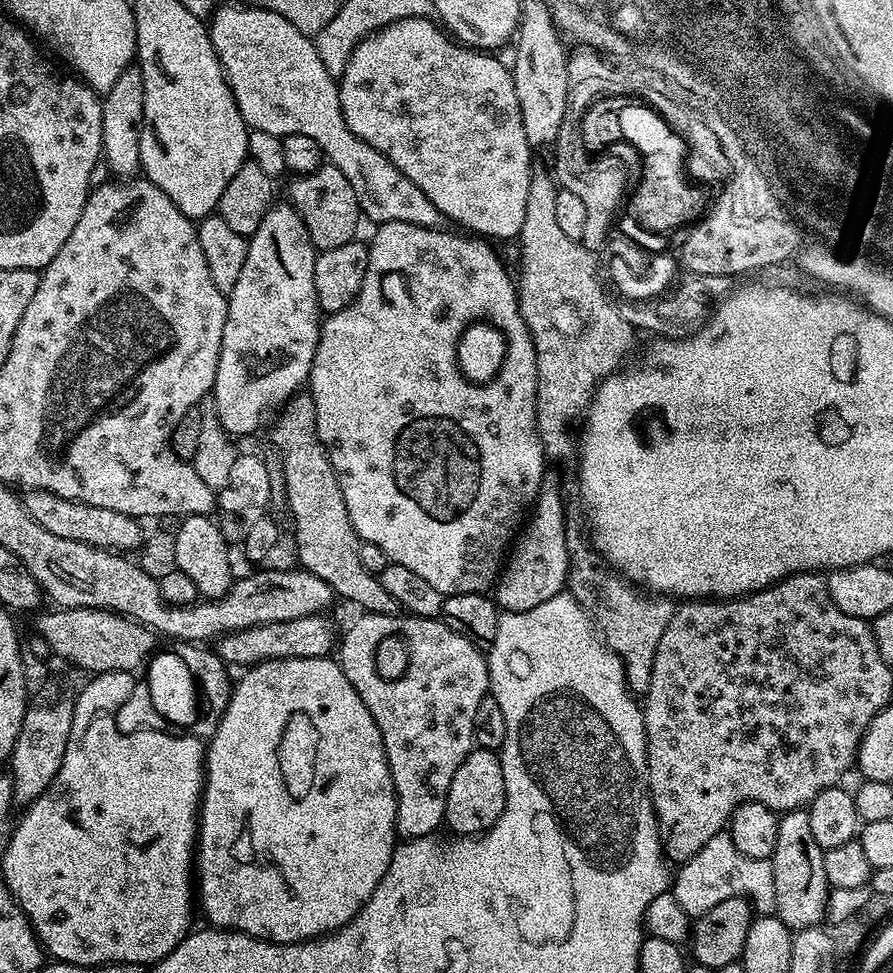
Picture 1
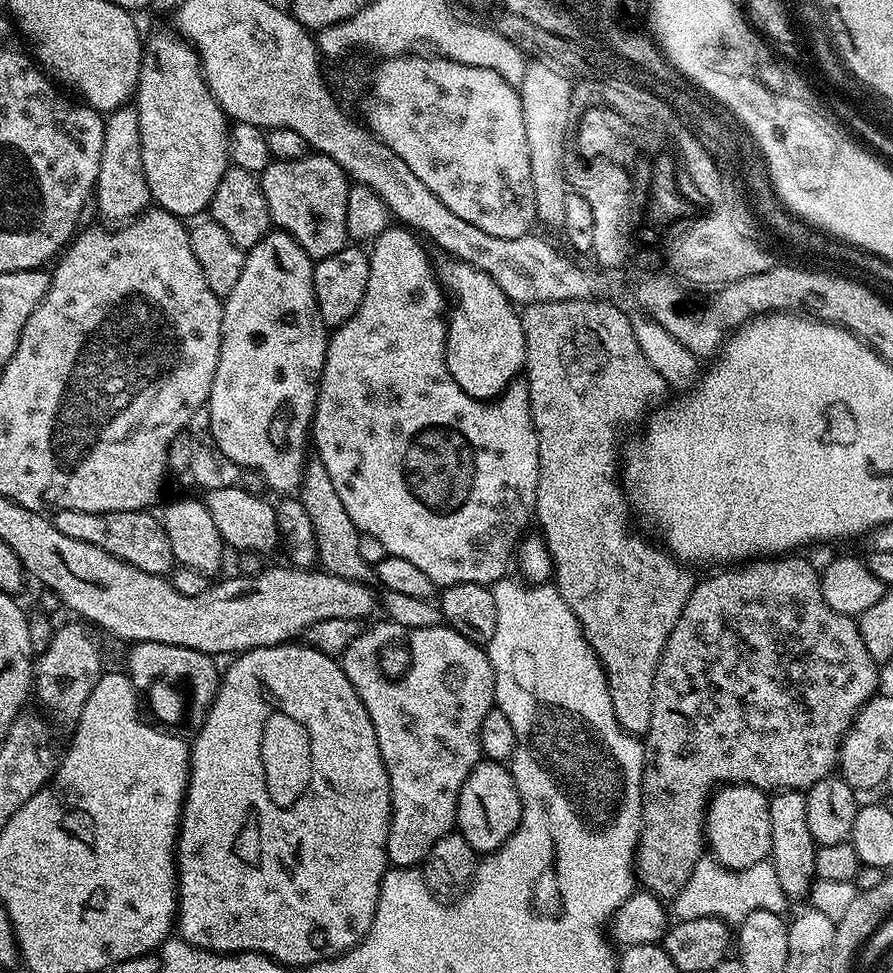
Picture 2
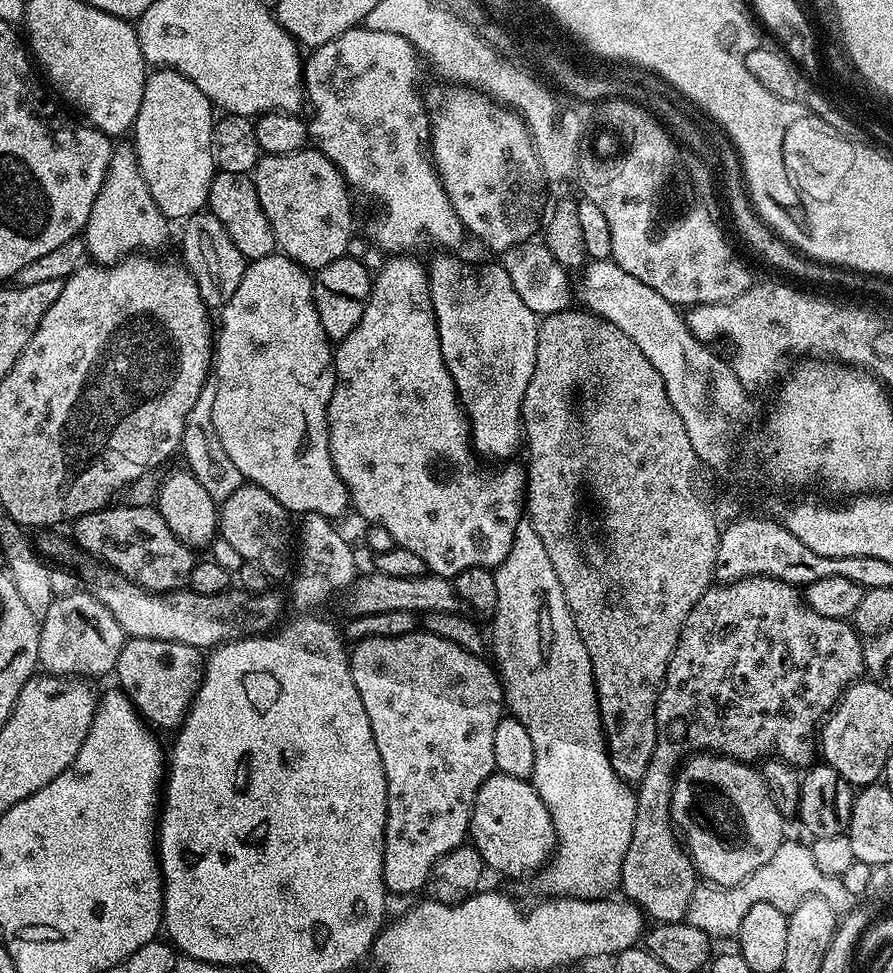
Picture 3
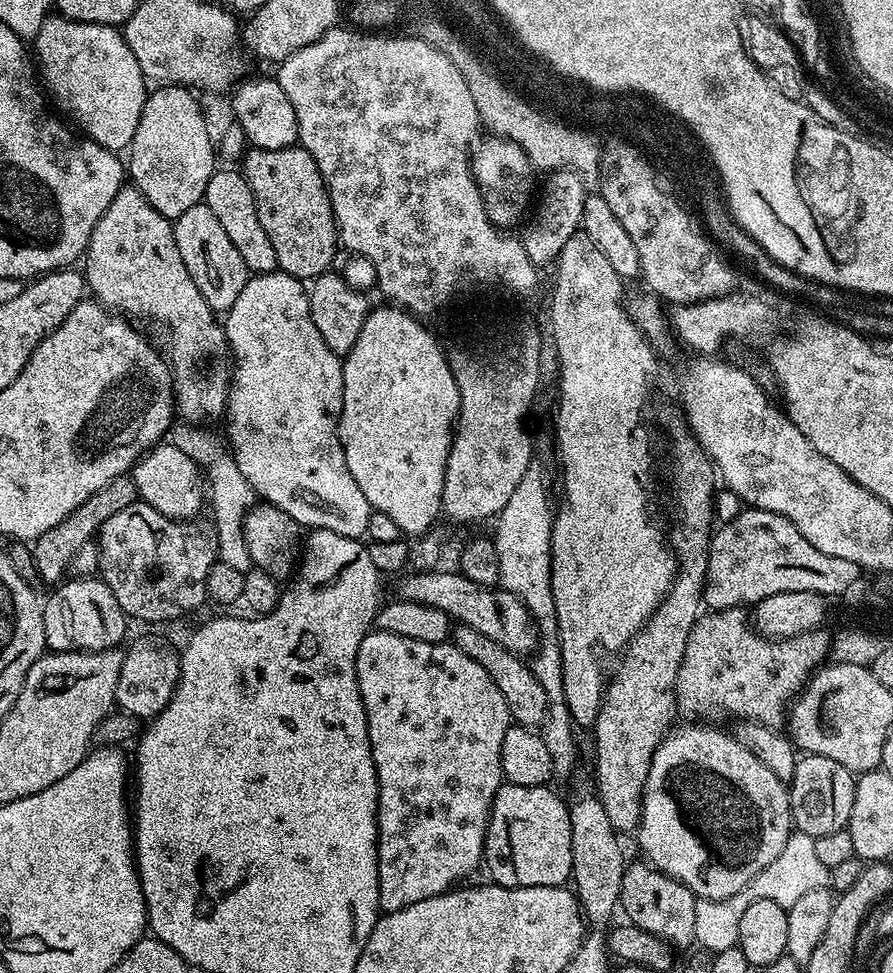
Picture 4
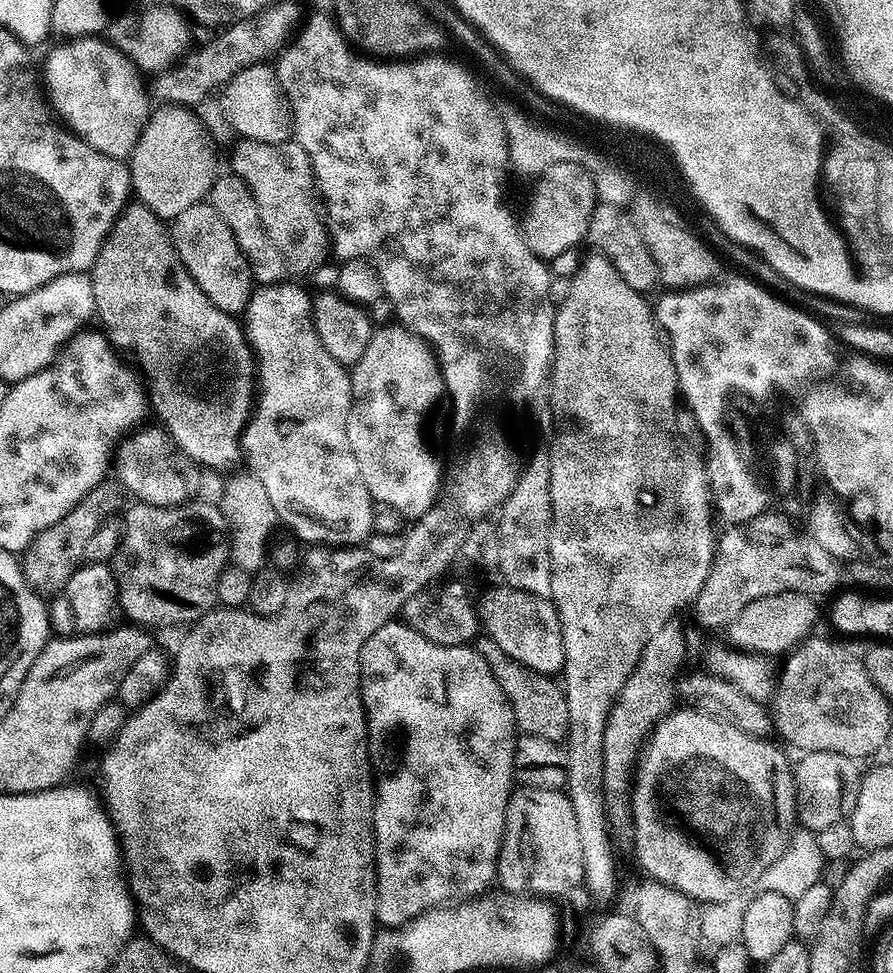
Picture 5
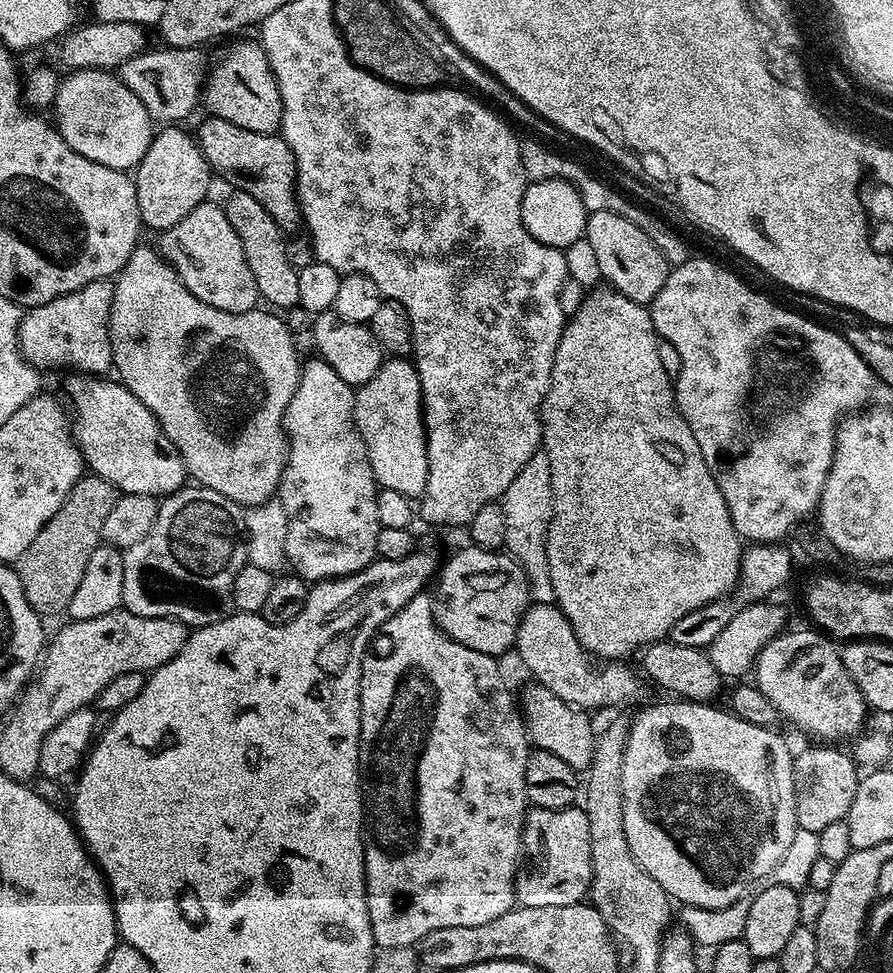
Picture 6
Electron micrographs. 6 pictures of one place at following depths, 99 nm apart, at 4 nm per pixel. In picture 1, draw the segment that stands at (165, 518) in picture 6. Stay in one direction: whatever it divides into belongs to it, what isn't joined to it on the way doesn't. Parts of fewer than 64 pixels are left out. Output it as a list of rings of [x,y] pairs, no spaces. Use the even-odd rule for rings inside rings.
[[[37,488],[25,491],[22,499],[26,514],[30,514],[38,526],[50,530],[50,534],[55,534],[58,538],[81,540],[95,548],[107,548],[120,554],[131,553],[131,548],[132,551],[139,549],[146,539],[146,533],[140,529],[141,521],[137,517],[118,514],[118,510],[106,510],[106,506],[80,504],[76,500],[67,500],[58,494]]]

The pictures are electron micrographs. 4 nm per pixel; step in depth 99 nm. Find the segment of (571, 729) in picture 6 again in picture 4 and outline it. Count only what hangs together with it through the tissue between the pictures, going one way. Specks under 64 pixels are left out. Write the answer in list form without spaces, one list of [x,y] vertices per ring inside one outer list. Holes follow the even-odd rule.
[[[461,623],[453,627],[450,640],[458,650],[462,650],[462,654],[466,654],[466,658],[474,658],[474,662],[478,662],[478,666],[482,666],[482,670],[490,674],[490,679],[494,682],[494,686],[498,686],[502,698],[506,698],[508,712],[519,727],[535,729],[543,725],[548,718],[550,703],[548,695],[542,682],[534,678],[531,667],[525,661],[523,664],[520,661],[523,659],[517,653],[506,650],[506,646],[494,642],[494,638],[486,638],[486,634],[474,630],[474,626]]]

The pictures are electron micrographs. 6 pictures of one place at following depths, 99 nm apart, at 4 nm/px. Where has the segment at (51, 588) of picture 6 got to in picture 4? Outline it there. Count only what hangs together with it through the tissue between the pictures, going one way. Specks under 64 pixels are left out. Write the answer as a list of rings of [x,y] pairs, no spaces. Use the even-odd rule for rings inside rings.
[[[125,474],[106,482],[106,486],[90,494],[90,498],[86,498],[86,502],[78,506],[78,510],[66,514],[66,518],[62,518],[58,526],[50,526],[46,534],[42,534],[33,541],[31,553],[35,573],[44,581],[50,582],[49,584],[59,583],[65,575],[70,558],[76,556],[82,546],[93,543],[94,537],[106,522],[106,518],[118,514],[118,510],[126,510],[126,506],[137,503],[137,500],[136,484],[132,481],[131,475]]]

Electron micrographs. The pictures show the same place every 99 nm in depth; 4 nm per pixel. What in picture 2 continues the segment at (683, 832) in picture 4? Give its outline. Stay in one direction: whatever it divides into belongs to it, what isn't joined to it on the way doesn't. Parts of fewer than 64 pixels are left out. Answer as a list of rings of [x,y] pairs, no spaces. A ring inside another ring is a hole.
[[[726,784],[716,789],[704,821],[706,844],[711,855],[727,868],[749,868],[768,860],[772,851],[769,797],[749,784]]]

